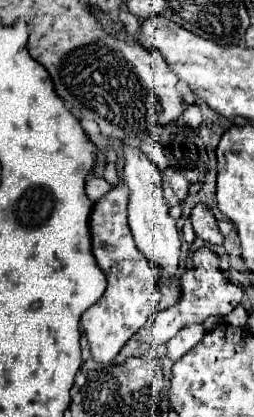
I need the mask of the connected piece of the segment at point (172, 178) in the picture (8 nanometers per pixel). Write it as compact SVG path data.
M168 168L164 172L164 178L172 184L172 190L174 194L178 196L178 200L184 200L188 196L188 188L190 188L190 182L180 174L180 172L174 172L172 168Z

